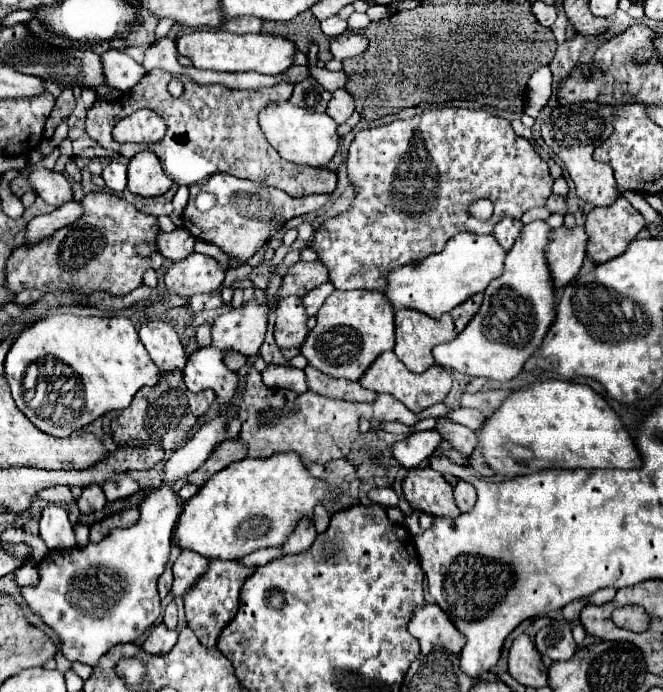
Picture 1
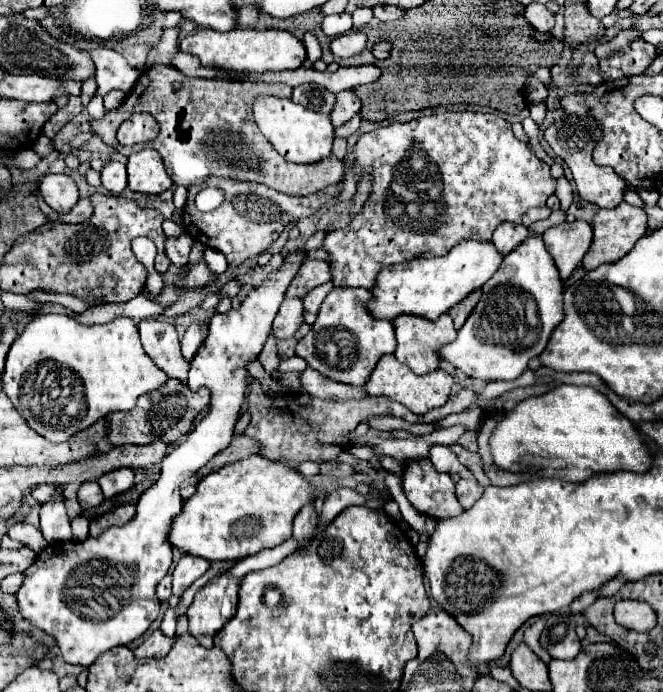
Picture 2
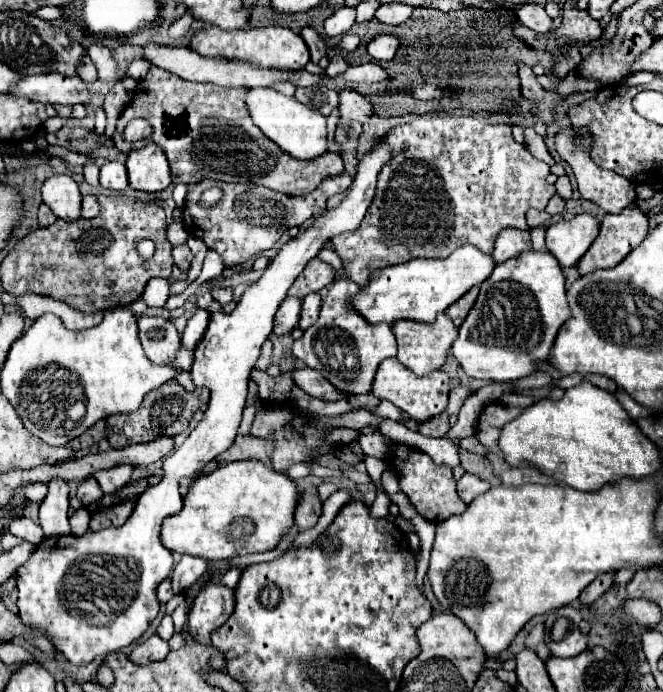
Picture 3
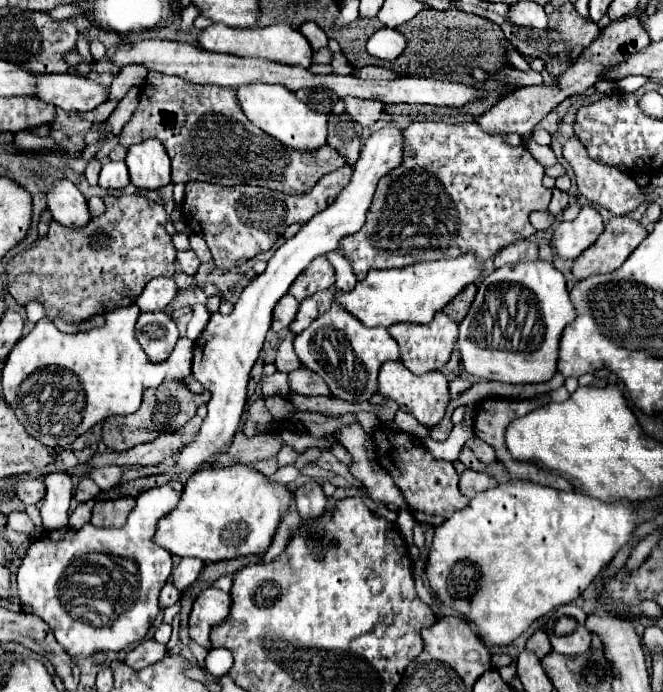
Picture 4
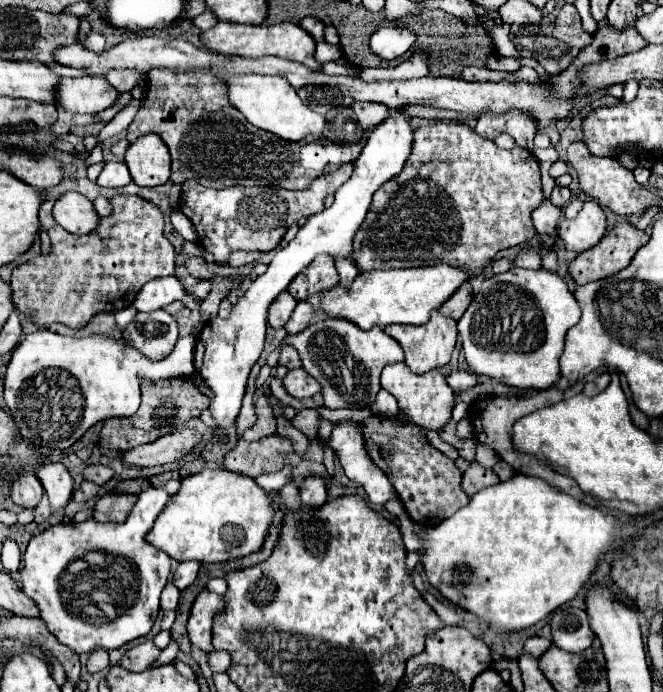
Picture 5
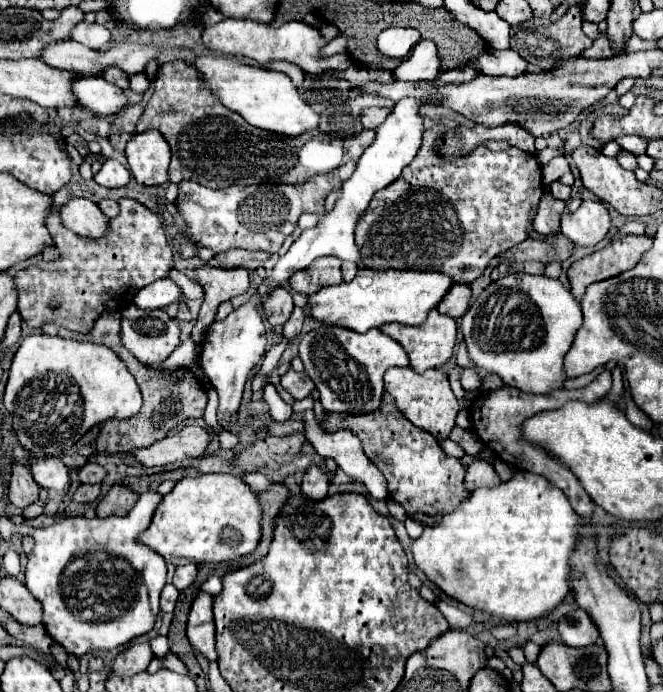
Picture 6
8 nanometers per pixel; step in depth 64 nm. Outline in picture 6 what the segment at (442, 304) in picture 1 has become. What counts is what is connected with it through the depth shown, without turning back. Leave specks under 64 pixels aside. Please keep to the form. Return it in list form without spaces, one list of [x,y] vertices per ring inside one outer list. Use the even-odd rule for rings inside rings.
[[[358,270],[352,282],[340,282],[330,288],[320,288],[316,296],[308,296],[308,316],[328,324],[360,334],[370,328],[380,328],[388,322],[418,326],[426,320],[428,312],[438,306],[444,294],[452,288],[452,280],[442,272],[416,272],[416,270]]]

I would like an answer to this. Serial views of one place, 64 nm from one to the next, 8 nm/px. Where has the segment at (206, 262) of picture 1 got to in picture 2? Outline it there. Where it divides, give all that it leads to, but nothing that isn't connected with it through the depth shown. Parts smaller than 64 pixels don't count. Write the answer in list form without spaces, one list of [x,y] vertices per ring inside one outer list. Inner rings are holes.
[[[198,262],[194,268],[184,268],[182,276],[180,276],[180,280],[176,280],[176,284],[182,288],[196,288],[196,286],[212,284],[214,280],[216,280],[216,276],[210,274],[206,264]]]

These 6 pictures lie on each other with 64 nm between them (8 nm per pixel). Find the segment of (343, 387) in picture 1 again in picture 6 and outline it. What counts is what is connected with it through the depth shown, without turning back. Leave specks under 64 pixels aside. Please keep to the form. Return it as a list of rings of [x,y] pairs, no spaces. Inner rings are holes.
[[[288,370],[284,376],[282,376],[282,388],[294,398],[294,400],[302,400],[306,398],[312,390],[314,390],[314,384],[312,380],[306,376],[306,374],[298,374],[294,370]]]

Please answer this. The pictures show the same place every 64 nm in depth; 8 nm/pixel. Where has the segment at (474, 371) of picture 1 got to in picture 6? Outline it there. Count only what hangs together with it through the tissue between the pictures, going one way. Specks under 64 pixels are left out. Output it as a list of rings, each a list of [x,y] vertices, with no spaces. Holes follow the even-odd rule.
[[[510,274],[498,282],[492,282],[468,308],[460,322],[468,354],[480,372],[494,372],[504,380],[504,384],[510,384],[528,394],[548,394],[564,386],[564,356],[572,346],[576,330],[582,326],[582,310],[558,280],[548,276]]]

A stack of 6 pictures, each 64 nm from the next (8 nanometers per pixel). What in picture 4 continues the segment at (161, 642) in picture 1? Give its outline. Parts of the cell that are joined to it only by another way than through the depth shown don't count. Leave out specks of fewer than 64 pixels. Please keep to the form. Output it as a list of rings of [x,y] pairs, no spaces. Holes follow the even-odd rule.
[[[146,640],[146,642],[140,642],[136,648],[132,648],[126,658],[124,658],[124,664],[128,664],[130,668],[146,668],[148,664],[154,664],[158,660],[162,660],[166,656],[166,646],[158,644],[156,640]]]

